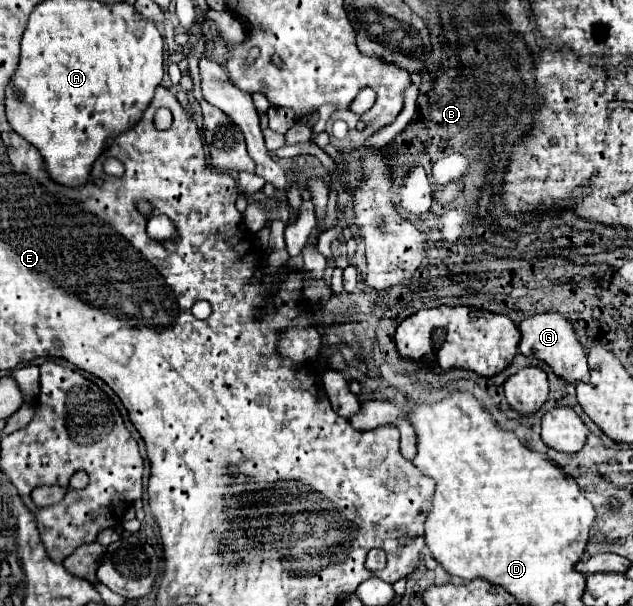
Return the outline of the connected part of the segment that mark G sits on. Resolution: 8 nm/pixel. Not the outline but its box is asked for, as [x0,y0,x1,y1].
[519,310,589,382]

